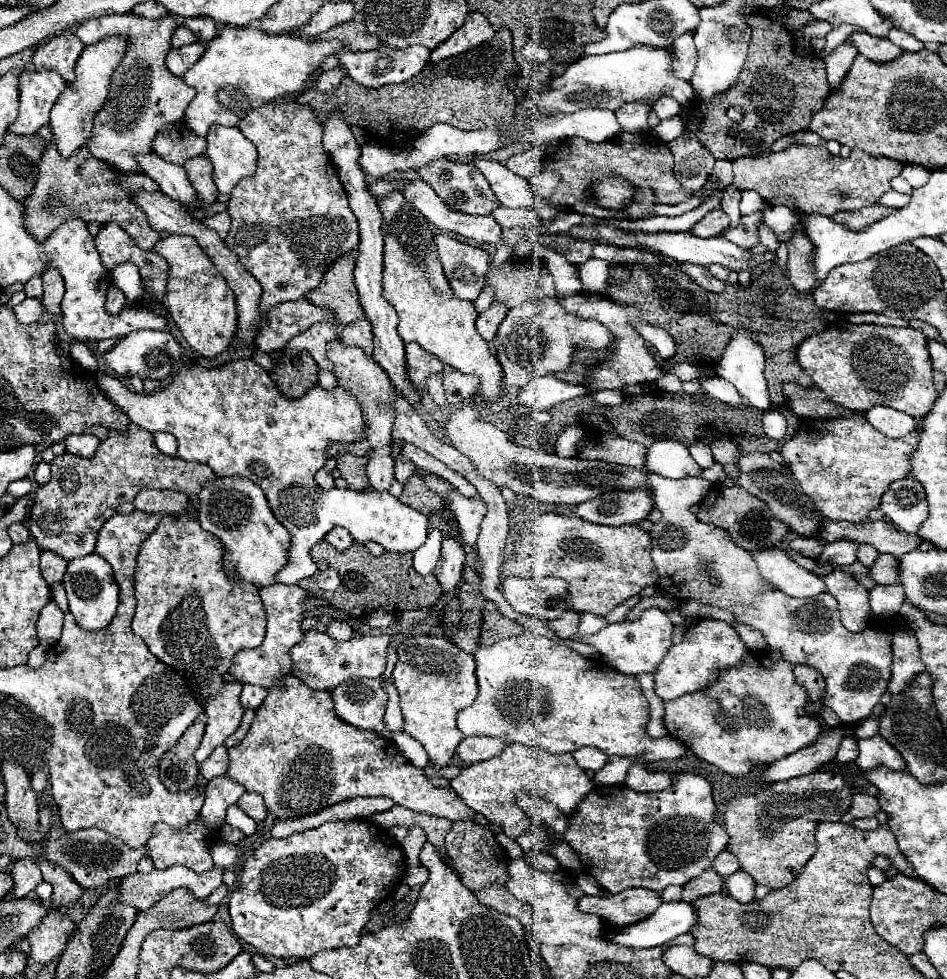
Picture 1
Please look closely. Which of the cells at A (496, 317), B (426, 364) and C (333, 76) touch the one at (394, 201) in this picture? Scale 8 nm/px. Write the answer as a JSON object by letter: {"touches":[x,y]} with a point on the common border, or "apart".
{"A":{"touches":[478,331]},"B":{"touches":[427,352]},"C":"apart"}

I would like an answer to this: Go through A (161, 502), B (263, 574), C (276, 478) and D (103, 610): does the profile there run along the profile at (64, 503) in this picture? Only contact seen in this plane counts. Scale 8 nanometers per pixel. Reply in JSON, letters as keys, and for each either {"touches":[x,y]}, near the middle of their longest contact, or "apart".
{"A":{"touches":[160,489]},"B":{"touches":[205,484]},"C":{"touches":[199,463]},"D":{"touches":[81,556]}}

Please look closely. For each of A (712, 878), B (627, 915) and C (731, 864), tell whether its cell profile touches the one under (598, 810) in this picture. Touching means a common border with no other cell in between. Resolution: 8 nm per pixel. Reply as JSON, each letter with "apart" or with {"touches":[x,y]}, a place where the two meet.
{"A":{"touches":[698,875]},"B":{"touches":[635,887]},"C":{"touches":[717,855]}}

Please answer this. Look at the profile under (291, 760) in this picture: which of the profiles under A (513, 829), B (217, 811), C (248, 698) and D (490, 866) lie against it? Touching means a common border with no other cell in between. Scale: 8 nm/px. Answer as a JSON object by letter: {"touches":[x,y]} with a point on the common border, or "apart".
{"A":{"touches":[463,800]},"B":{"touches":[235,781]},"C":{"touches":[263,700]},"D":{"touches":[463,820]}}

